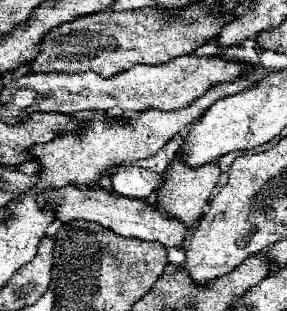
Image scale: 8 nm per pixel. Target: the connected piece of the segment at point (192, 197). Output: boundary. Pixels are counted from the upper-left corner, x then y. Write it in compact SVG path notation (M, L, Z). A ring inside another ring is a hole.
M176 153L176 157L172 159L170 163L170 169L168 169L168 175L166 179L162 181L162 187L160 187L160 199L156 203L156 207L162 211L162 213L168 213L168 215L174 215L178 219L182 219L188 227L194 227L196 221L200 219L202 215L202 207L204 203L208 201L212 189L216 187L218 183L218 177L220 177L220 167L212 161L212 163L206 163L206 165L200 165L200 167L188 167L182 159L180 153Z

